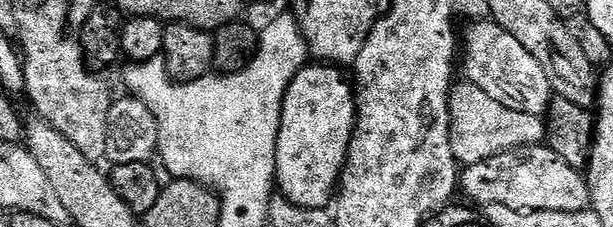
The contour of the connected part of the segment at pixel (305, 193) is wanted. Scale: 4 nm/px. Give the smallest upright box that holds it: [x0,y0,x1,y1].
[275,63,355,209]

